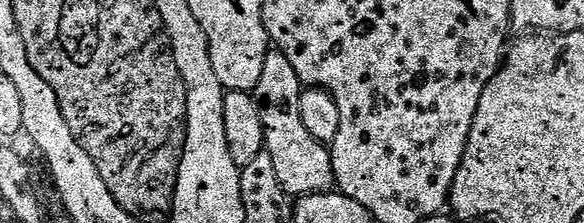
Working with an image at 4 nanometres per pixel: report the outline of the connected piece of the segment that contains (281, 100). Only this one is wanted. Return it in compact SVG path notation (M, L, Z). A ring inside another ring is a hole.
M272 50L268 53L264 58L264 74L260 74L260 82L252 95L260 110L260 122L264 122L264 150L272 158L280 186L284 186L291 198L320 194L335 187L329 147L312 138L300 119L300 98L303 91L304 85L300 78L296 78L292 62L288 62L288 58L284 58L280 51Z

